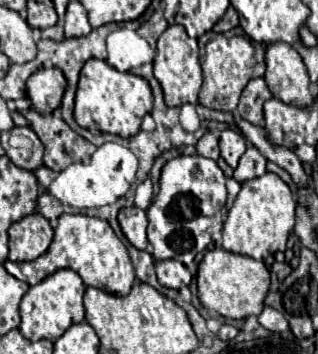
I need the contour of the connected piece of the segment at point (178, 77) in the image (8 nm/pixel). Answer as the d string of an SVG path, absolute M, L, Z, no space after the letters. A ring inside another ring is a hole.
M170 25L158 39L158 49L154 57L154 77L162 85L164 101L168 107L180 107L184 103L198 103L198 91L202 87L202 67L198 61L198 43L190 39L182 25Z

